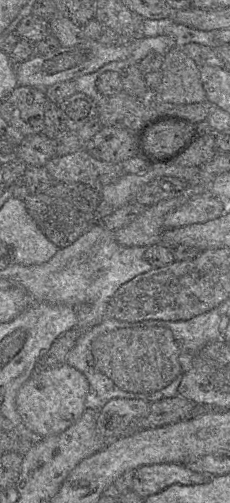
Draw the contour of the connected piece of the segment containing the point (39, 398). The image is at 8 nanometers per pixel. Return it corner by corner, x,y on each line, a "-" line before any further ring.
66,363
36,368
16,396
16,409
24,425
37,437
64,432
82,416
89,403
93,404
88,380
80,371

